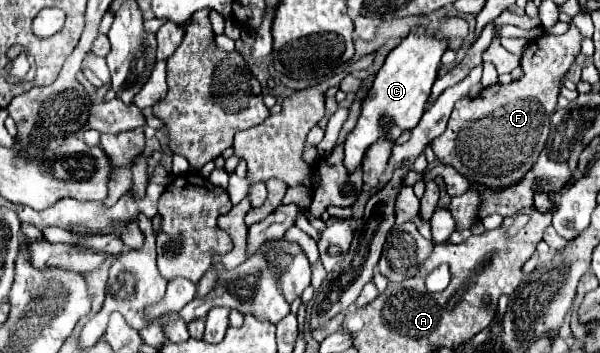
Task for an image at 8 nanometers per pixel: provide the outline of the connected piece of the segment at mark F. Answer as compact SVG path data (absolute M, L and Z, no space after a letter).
M573 24L561 36L541 36L521 56L523 78L509 84L493 84L483 88L477 98L467 96L459 100L445 134L431 142L437 160L485 186L501 188L519 182L545 146L549 118L557 108L559 86L579 56L581 42L583 36Z

